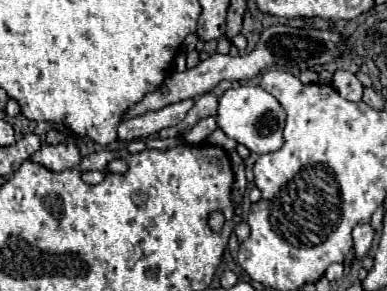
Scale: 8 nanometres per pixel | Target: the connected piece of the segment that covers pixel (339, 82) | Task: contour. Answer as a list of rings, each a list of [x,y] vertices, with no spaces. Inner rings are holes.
[[[338,69],[334,73],[332,85],[348,101],[360,101],[362,99],[362,83],[356,79],[354,73],[348,73],[348,71]]]

